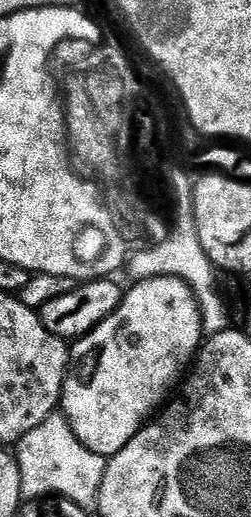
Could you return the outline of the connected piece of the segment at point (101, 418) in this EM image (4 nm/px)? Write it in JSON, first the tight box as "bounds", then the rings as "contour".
{"bounds":[60,278,204,460],"contour":[[[149,278],[133,283],[129,288],[131,290],[123,293],[119,306],[97,328],[69,347],[70,364],[66,368],[60,403],[61,413],[80,444],[107,460],[120,452],[120,448],[124,448],[167,401],[166,393],[179,385],[204,341],[202,310],[185,282],[178,278]]]}

